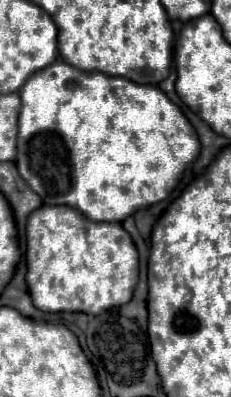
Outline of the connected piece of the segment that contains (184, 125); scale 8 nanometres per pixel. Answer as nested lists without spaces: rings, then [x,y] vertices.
[[[55,61],[49,67],[33,73],[25,85],[19,89],[21,97],[21,113],[19,113],[19,139],[17,139],[17,169],[19,175],[25,179],[25,183],[43,199],[45,205],[69,205],[79,211],[83,211],[91,221],[113,221],[121,223],[125,217],[133,215],[135,211],[149,207],[153,203],[159,203],[167,199],[167,195],[175,189],[179,183],[185,167],[199,155],[199,139],[191,123],[185,119],[181,109],[173,105],[167,95],[155,87],[155,85],[139,85],[125,77],[109,77],[103,73],[85,73],[81,69],[75,69],[63,61]]]

